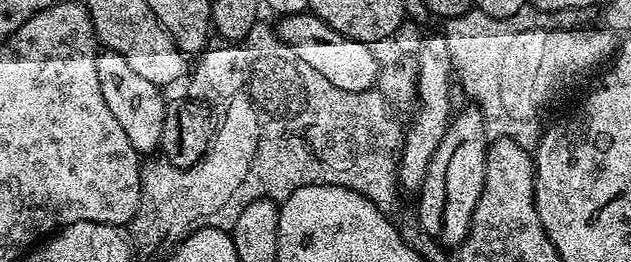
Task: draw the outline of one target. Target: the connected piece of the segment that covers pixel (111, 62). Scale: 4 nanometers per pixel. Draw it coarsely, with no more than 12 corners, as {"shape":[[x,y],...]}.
{"shape":[[102,50],[95,61],[107,109],[146,157],[160,148],[167,99]]}

